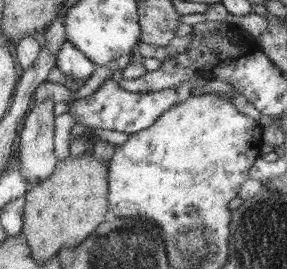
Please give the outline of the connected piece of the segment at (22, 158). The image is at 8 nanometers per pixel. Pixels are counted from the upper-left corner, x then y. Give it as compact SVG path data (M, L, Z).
M51 98L34 102L30 110L24 116L19 135L19 166L21 166L21 174L27 180L27 191L35 188L39 182L49 178L53 174L57 158L54 152L54 121L55 113L53 107L55 102Z

